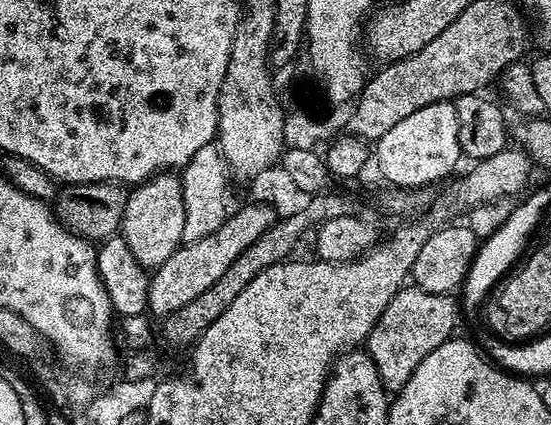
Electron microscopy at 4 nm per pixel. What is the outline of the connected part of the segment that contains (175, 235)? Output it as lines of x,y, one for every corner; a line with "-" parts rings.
176,173
153,175
128,191
126,213
120,222
119,234
123,235
126,245
130,245
134,261
146,269
160,267
181,247
182,227
186,220
182,191
181,176

